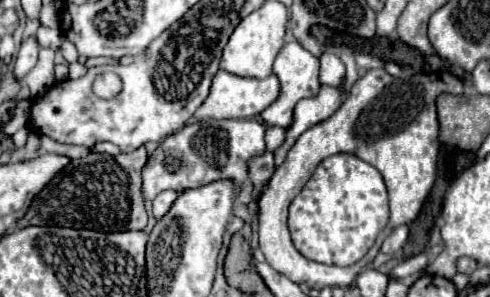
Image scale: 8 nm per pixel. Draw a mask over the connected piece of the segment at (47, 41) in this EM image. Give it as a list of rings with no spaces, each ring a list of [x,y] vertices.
[[[39,26],[39,30],[37,30],[35,36],[37,36],[39,46],[53,48],[53,50],[59,50],[61,44],[63,44],[63,40],[65,40],[65,36],[61,34],[59,28],[47,28],[47,26]]]

